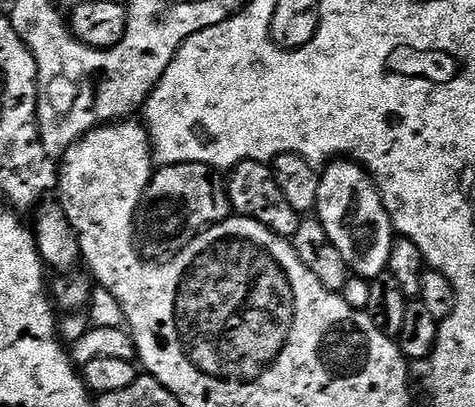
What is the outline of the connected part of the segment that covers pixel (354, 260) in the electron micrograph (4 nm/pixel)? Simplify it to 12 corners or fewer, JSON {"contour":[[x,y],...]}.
{"contour":[[351,158],[319,173],[314,212],[357,277],[385,275],[394,229]]}

